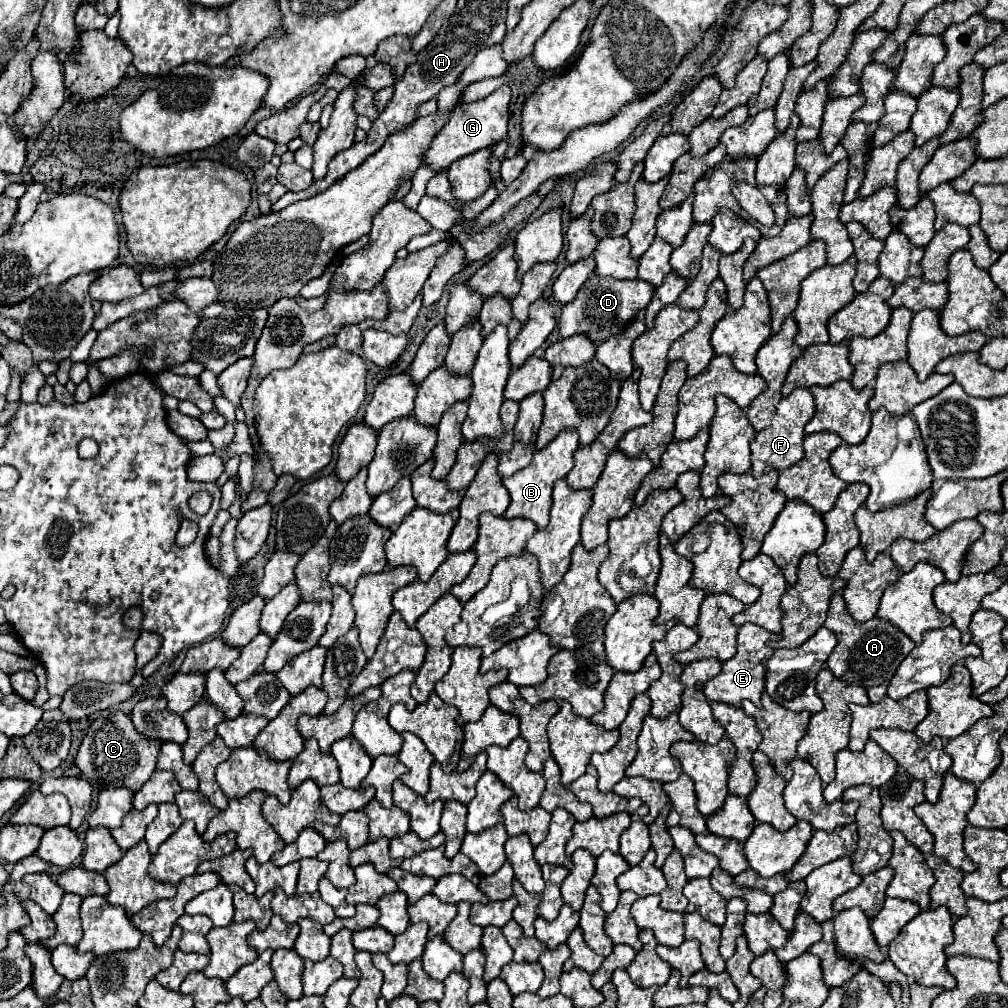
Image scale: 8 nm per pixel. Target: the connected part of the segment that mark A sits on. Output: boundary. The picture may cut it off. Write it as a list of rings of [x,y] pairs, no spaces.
[[[836,592],[830,600],[828,618],[824,622],[828,630],[832,630],[838,638],[838,644],[830,658],[826,660],[826,666],[832,670],[832,674],[844,682],[862,684],[864,688],[888,684],[900,666],[900,662],[910,654],[910,650],[916,646],[904,632],[900,632],[896,626],[892,626],[888,620],[872,618],[868,622],[856,622],[844,604],[844,598],[840,592]]]

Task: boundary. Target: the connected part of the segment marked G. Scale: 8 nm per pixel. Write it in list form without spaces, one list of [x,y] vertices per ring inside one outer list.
[[[504,84],[498,90],[494,90],[490,96],[470,102],[470,104],[458,104],[452,110],[450,120],[442,126],[442,130],[434,136],[432,144],[428,146],[428,150],[422,156],[422,164],[430,166],[436,174],[438,172],[446,172],[450,168],[450,164],[466,154],[472,154],[476,150],[482,150],[490,144],[500,142],[502,138],[506,138],[506,130],[508,130],[508,106],[510,106],[510,88]]]

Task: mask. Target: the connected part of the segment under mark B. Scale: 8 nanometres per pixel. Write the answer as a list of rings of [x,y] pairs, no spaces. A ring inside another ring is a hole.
[[[576,430],[560,432],[546,448],[540,448],[540,450],[532,452],[532,462],[524,470],[504,478],[502,482],[510,492],[510,506],[504,512],[504,518],[518,518],[518,516],[520,518],[530,518],[530,520],[536,522],[538,530],[546,528],[548,526],[548,516],[550,516],[550,504],[552,504],[552,486],[554,486],[556,480],[564,478],[572,470],[572,466],[574,466],[572,454],[576,452],[578,446],[580,444],[578,444]]]

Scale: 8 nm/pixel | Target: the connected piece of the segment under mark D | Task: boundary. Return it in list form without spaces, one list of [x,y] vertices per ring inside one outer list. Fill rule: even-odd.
[[[592,274],[588,282],[580,288],[580,294],[562,308],[562,314],[558,318],[560,336],[568,338],[574,334],[586,334],[594,344],[604,342],[606,338],[620,334],[626,324],[648,306],[652,300],[654,286],[644,280],[616,280],[616,278],[600,278],[598,274]]]

